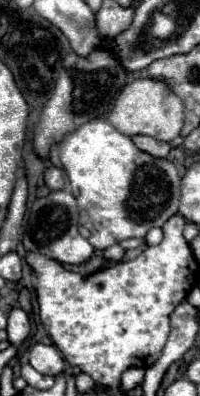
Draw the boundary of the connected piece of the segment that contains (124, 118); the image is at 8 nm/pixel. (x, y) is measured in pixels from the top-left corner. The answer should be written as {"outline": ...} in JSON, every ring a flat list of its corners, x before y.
{"outline":[[138,78,124,86,120,96,116,98,116,104,114,104,108,120,118,132,122,132,126,136,144,134,144,136,152,136,156,140,172,142,182,130,184,106,182,106,182,100,166,86,166,82,154,80,154,78]]}

